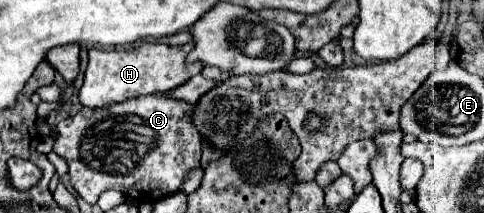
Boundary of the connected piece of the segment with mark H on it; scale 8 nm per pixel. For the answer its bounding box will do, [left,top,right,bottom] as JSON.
[80,42,204,108]

